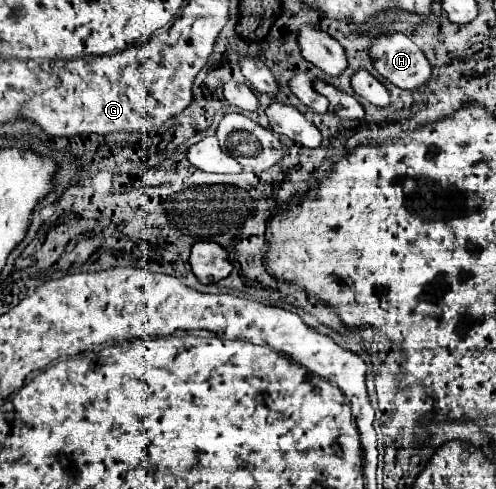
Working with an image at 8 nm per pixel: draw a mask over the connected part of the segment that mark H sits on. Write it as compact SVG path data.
M400 32L372 40L370 60L378 74L394 86L408 90L424 86L432 72L422 50Z

